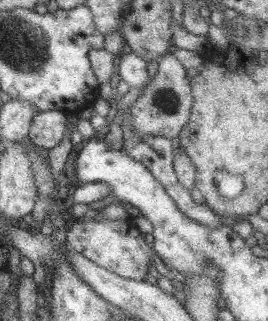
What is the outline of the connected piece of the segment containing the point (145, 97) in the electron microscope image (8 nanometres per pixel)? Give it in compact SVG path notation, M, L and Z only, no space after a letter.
M164 54L157 63L156 74L148 80L140 96L130 105L130 127L140 135L162 135L171 140L177 140L179 131L188 121L192 107L192 94L186 69L172 56Z

